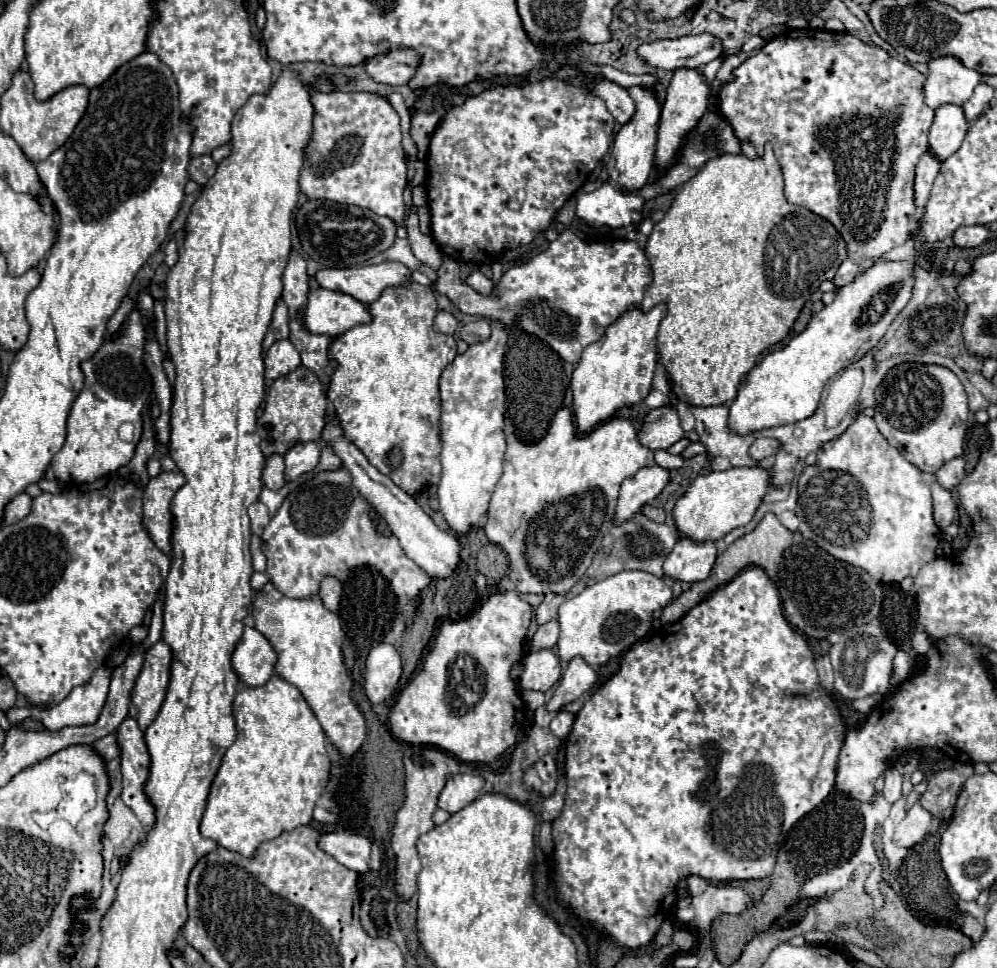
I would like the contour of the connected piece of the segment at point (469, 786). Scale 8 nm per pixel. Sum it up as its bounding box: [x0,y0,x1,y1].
[438,773,484,813]

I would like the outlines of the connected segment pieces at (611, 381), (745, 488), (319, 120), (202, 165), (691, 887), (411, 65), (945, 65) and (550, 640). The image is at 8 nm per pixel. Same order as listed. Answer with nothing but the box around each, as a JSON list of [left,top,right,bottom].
[[572,303,666,433],[672,467,770,543],[300,89,408,225],[188,155,216,185],[686,875,708,895],[364,49,420,85],[922,55,980,109],[530,621,560,651]]

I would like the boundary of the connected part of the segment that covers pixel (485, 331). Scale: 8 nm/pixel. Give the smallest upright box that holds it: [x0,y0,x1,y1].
[460,319,490,345]

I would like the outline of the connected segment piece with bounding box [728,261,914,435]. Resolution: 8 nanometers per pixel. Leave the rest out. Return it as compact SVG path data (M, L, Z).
M882 261L860 273L850 285L838 289L834 303L816 313L808 327L784 349L770 351L750 369L736 399L730 403L730 431L748 435L814 415L826 381L868 353L884 337L898 311L910 301L914 285L912 265L912 261Z

